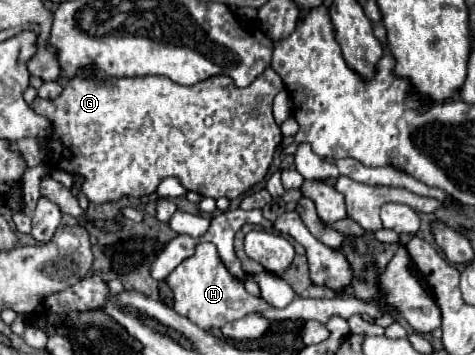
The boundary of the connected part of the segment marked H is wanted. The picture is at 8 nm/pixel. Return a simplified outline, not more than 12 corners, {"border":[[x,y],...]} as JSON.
{"border":[[213,243],[167,276],[173,309],[201,329],[267,301],[245,291]]}

